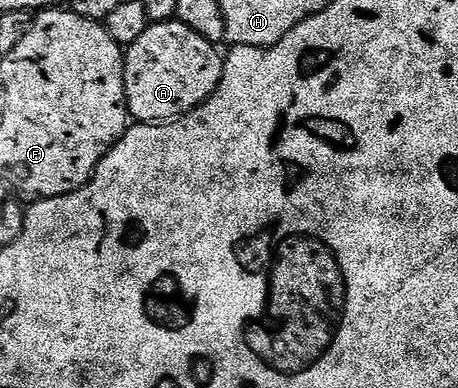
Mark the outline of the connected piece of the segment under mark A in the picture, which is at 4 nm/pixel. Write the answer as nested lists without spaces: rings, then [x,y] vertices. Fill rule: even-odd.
[[[175,18],[149,23],[146,34],[127,45],[124,52],[129,117],[141,124],[178,120],[207,102],[224,76],[224,56],[220,51],[217,45]]]

